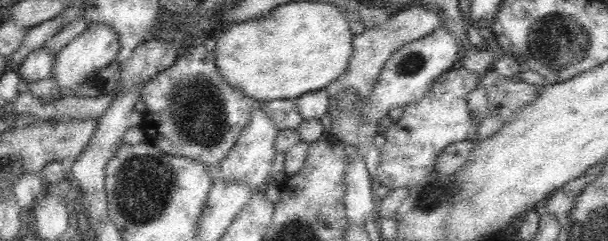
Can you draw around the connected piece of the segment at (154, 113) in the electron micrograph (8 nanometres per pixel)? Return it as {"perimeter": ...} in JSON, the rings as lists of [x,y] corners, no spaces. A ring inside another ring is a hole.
{"perimeter":[[[202,43],[187,47],[186,52],[179,56],[172,66],[144,83],[141,98],[146,106],[146,110],[141,113],[140,124],[144,130],[146,142],[170,156],[186,157],[206,166],[215,166],[229,153],[240,136],[241,130],[252,120],[254,110],[261,104],[261,101],[246,96],[223,79],[216,66],[214,51],[208,51]]]}

